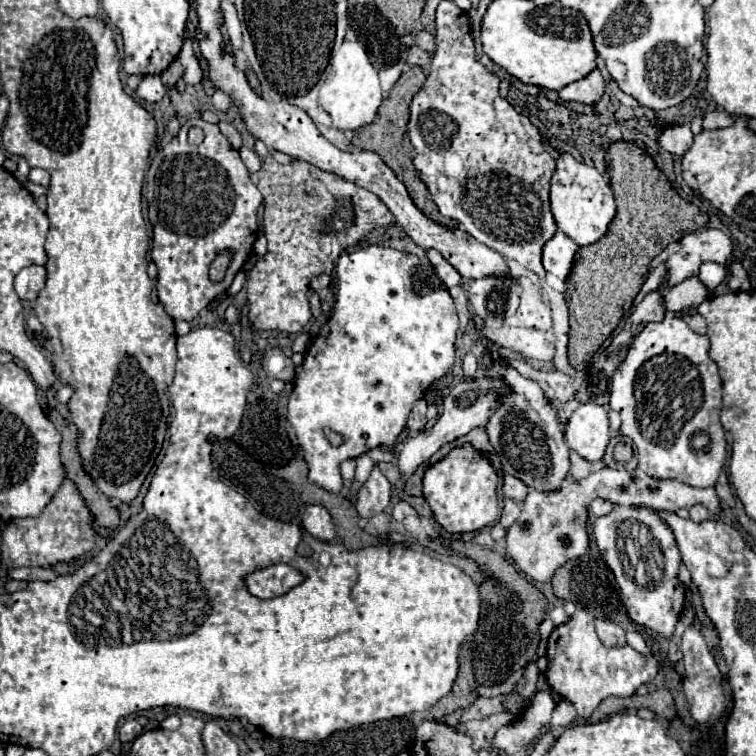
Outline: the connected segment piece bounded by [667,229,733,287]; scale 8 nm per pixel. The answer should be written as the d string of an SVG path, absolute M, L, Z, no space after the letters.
M699 229L681 239L683 249L667 259L669 285L677 285L689 277L699 275L699 265L703 261L715 261L725 265L731 259L733 245L731 239L719 229Z

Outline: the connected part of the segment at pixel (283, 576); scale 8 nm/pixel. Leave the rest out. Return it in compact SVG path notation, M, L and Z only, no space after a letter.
M275 563L265 569L257 569L245 577L247 591L259 599L275 599L283 593L297 587L301 581L305 581L305 575L287 565L287 563Z

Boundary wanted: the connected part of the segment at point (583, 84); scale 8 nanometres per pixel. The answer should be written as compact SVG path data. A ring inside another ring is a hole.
M593 69L587 77L563 87L559 91L559 97L563 101L579 101L585 105L593 105L601 99L603 91L605 91L605 81L601 77L601 71Z

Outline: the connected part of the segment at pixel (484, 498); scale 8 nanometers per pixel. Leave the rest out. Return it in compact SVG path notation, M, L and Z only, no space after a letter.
M465 445L461 449L453 449L443 461L431 465L425 471L425 477L423 477L423 495L425 495L431 511L433 511L433 517L449 533L479 531L479 529L495 523L497 517L499 517L499 505L497 505L497 493L495 493L495 489L497 489L497 473L495 473L495 469L471 445Z

